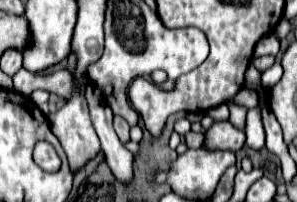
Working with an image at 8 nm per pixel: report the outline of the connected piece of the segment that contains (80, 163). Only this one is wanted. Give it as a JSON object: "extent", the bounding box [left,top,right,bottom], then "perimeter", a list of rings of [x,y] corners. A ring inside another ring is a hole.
{"extent":[47,92,101,174],"perimeter":[[[79,92],[61,110],[49,114],[47,118],[53,134],[67,152],[73,174],[101,152],[101,142],[91,124],[89,106]]]}

